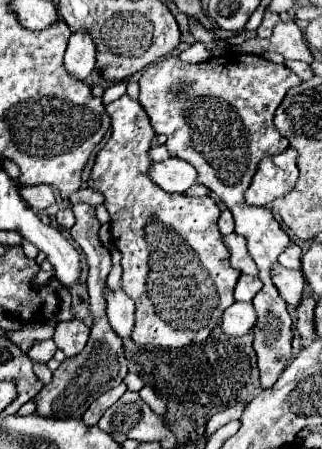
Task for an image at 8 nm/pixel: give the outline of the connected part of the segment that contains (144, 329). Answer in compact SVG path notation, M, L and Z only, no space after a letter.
M122 95L120 99L116 99L116 101L112 101L110 105L106 105L106 111L108 111L108 115L112 117L112 135L110 135L110 139L108 139L108 143L104 145L104 149L98 153L98 157L96 157L96 165L92 167L92 175L90 175L90 181L92 181L92 187L94 189L98 189L98 191L102 191L104 193L104 197L106 197L106 209L108 209L108 213L110 213L110 233L112 233L112 241L114 241L114 245L122 251L122 269L124 269L124 273L122 273L122 289L134 299L134 303L136 303L136 311L134 311L134 331L132 331L132 335L130 335L130 339L136 343L136 345L154 345L154 347L170 347L170 349L176 349L176 347L186 347L186 345L190 345L190 343L198 343L198 341L204 341L210 333L212 333L212 329L214 327L218 327L218 323L220 323L220 319L222 319L222 313L224 313L224 309L226 307L230 307L230 303L234 303L234 283L238 281L238 271L234 269L234 267L230 267L230 251L228 251L228 247L224 245L224 237L222 237L222 233L218 231L218 225L216 225L216 221L218 221L218 217L220 217L220 209L218 209L218 205L208 197L208 195L204 195L204 197L186 197L186 195L176 195L176 193L166 193L166 191L162 191L160 187L152 187L154 183L150 183L148 179L146 179L146 171L148 171L148 167L150 167L150 159L148 159L148 149L150 149L150 141L152 141L152 137L154 137L154 129L150 127L150 119L148 119L148 115L146 115L146 111L144 111L144 107L140 105L140 101L138 99L132 99L130 95Z

